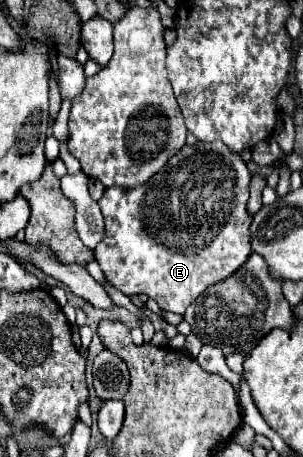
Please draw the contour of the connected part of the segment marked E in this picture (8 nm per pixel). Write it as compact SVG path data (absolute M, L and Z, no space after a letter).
M203 144L183 146L147 184L139 188L105 188L99 208L105 218L105 234L95 248L95 260L99 262L107 282L127 296L147 294L153 298L161 310L183 314L187 304L195 300L209 284L215 284L231 272L235 272L251 254L249 246L249 224L251 216L247 212L251 172L241 160L229 152L225 144Z

